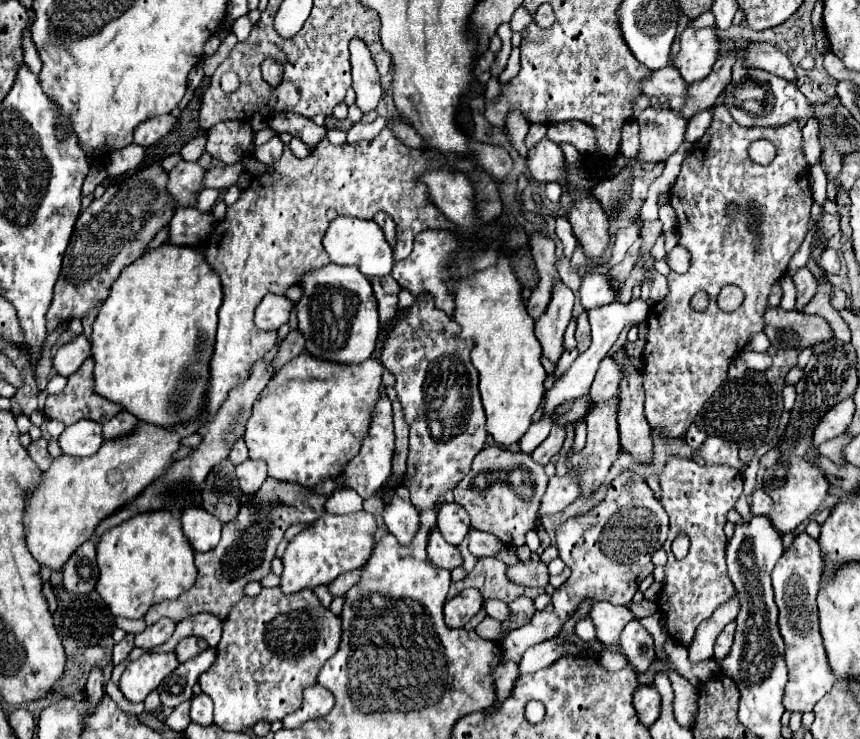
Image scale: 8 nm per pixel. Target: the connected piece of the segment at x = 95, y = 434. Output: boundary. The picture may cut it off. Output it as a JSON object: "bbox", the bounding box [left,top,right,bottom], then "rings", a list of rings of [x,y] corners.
{"bbox":[58,420,102,456],"rings":[[[78,420],[78,424],[70,424],[58,436],[58,444],[64,454],[72,456],[92,456],[102,446],[102,424],[92,420]]]}

